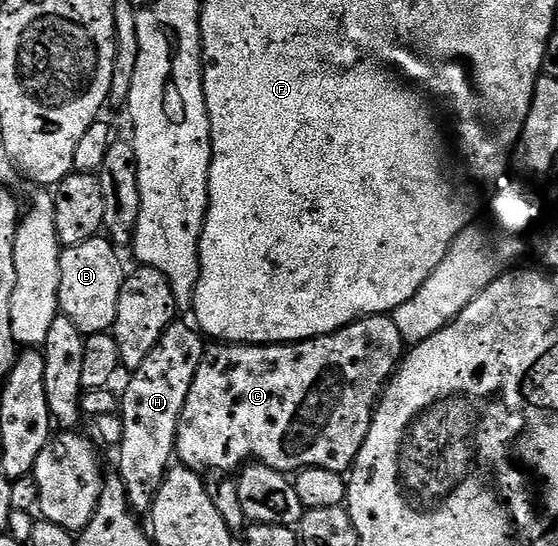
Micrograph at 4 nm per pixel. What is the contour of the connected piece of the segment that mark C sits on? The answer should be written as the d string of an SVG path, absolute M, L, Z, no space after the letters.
M391 314L368 315L364 319L357 319L349 327L344 327L332 335L320 335L316 339L304 339L300 343L209 346L198 365L198 373L194 373L194 385L190 385L186 405L182 405L182 417L178 421L176 433L175 458L183 466L189 467L190 470L197 473L236 473L249 461L264 463L270 469L285 473L305 471L308 467L330 469L341 473L347 472L366 441L366 433L370 433L372 414L376 412L376 404L380 402L384 388L387 387L389 379L395 375L397 367L400 366L400 360L404 358L405 354L404 338L402 333L398 333L398 325L394 325Z

